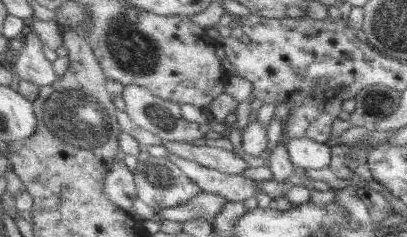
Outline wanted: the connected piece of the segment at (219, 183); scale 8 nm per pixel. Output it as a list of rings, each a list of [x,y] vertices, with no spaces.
[[[171,153],[169,158],[178,164],[205,192],[220,194],[229,202],[241,202],[256,196],[256,180],[203,166]]]

